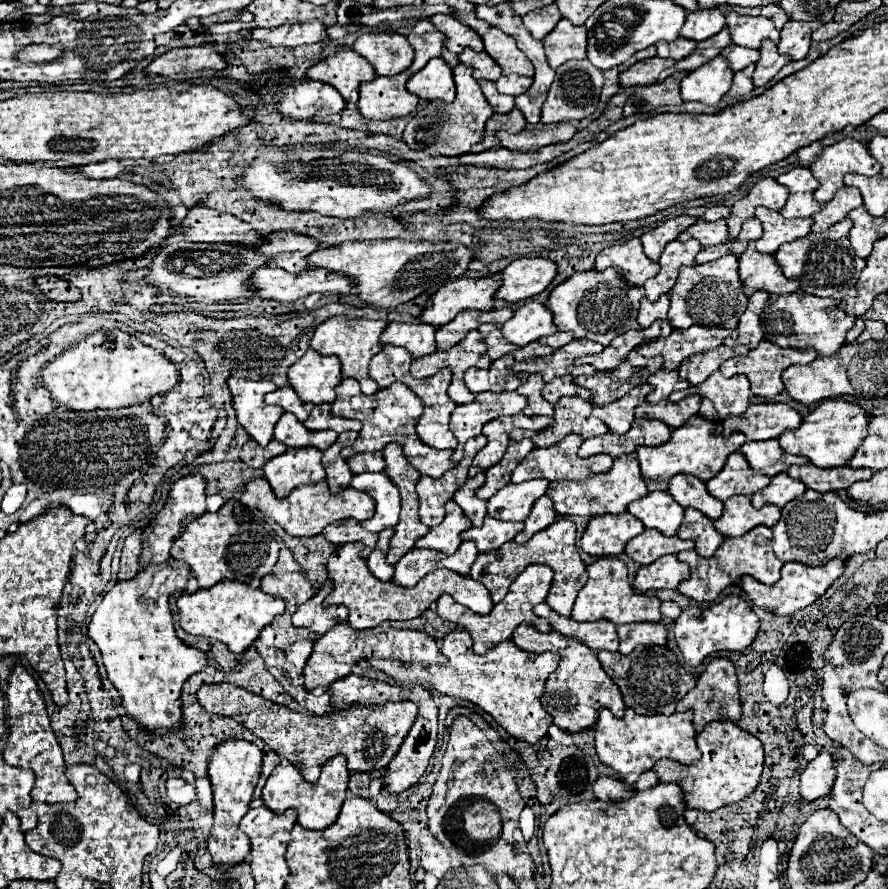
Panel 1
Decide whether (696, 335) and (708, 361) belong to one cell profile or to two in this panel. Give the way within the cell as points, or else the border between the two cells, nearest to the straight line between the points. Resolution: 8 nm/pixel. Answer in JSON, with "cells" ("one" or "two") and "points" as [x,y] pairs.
{"cells":"two","points":[[678,369],[679,366],[683,363],[683,360],[686,360],[689,356],[701,352],[708,352],[709,350],[714,350],[715,348],[724,345]]}

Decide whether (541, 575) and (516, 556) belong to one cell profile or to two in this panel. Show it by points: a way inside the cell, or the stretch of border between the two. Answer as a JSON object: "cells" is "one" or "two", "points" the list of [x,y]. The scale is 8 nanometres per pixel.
{"cells":"two","points":[[494,604],[498,604],[505,598],[516,577],[527,566],[533,564],[544,564],[553,569],[554,578],[546,601]]}

